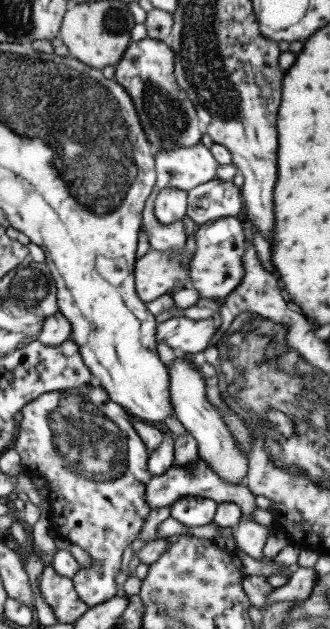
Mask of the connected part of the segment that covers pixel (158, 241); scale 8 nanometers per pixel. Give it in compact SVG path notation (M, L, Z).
M153 186L151 194L147 196L143 210L141 210L141 223L145 230L145 236L149 246L155 250L176 250L186 242L186 235L183 232L183 222L177 220L169 225L161 224L153 213L154 200L160 188Z

